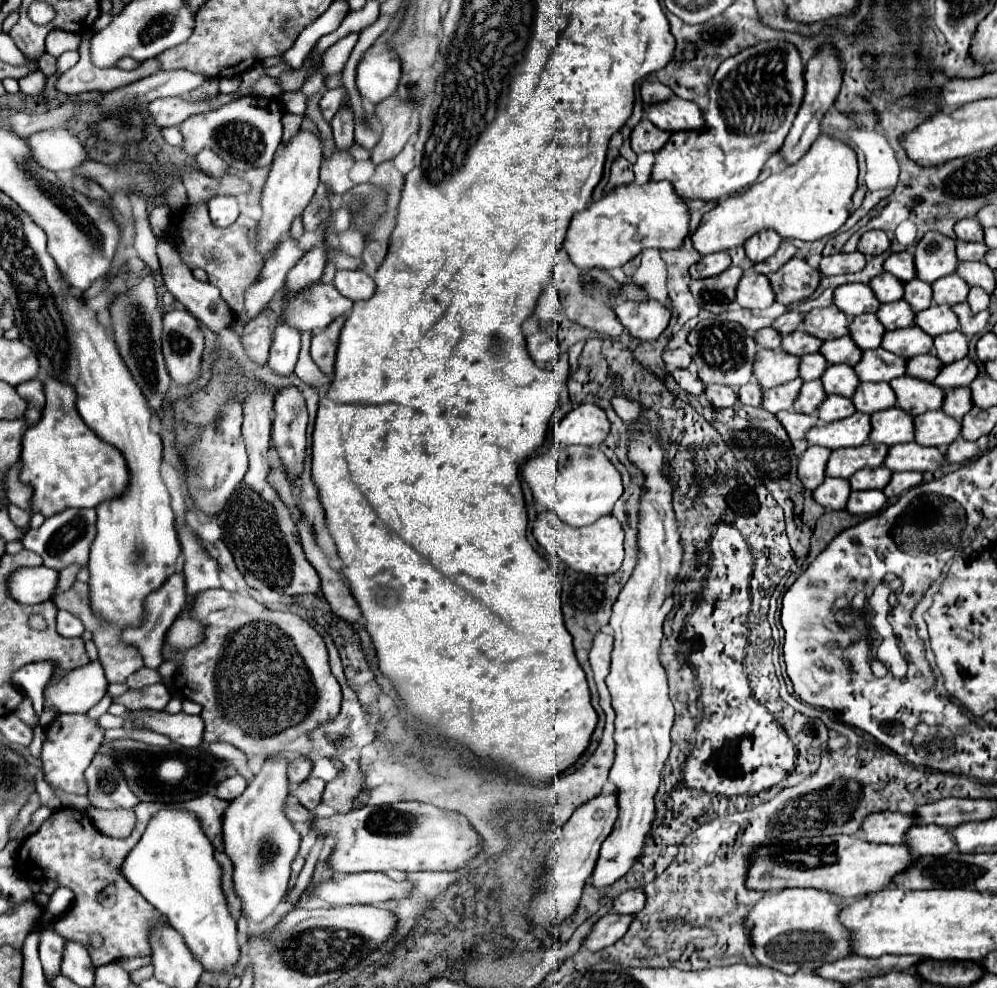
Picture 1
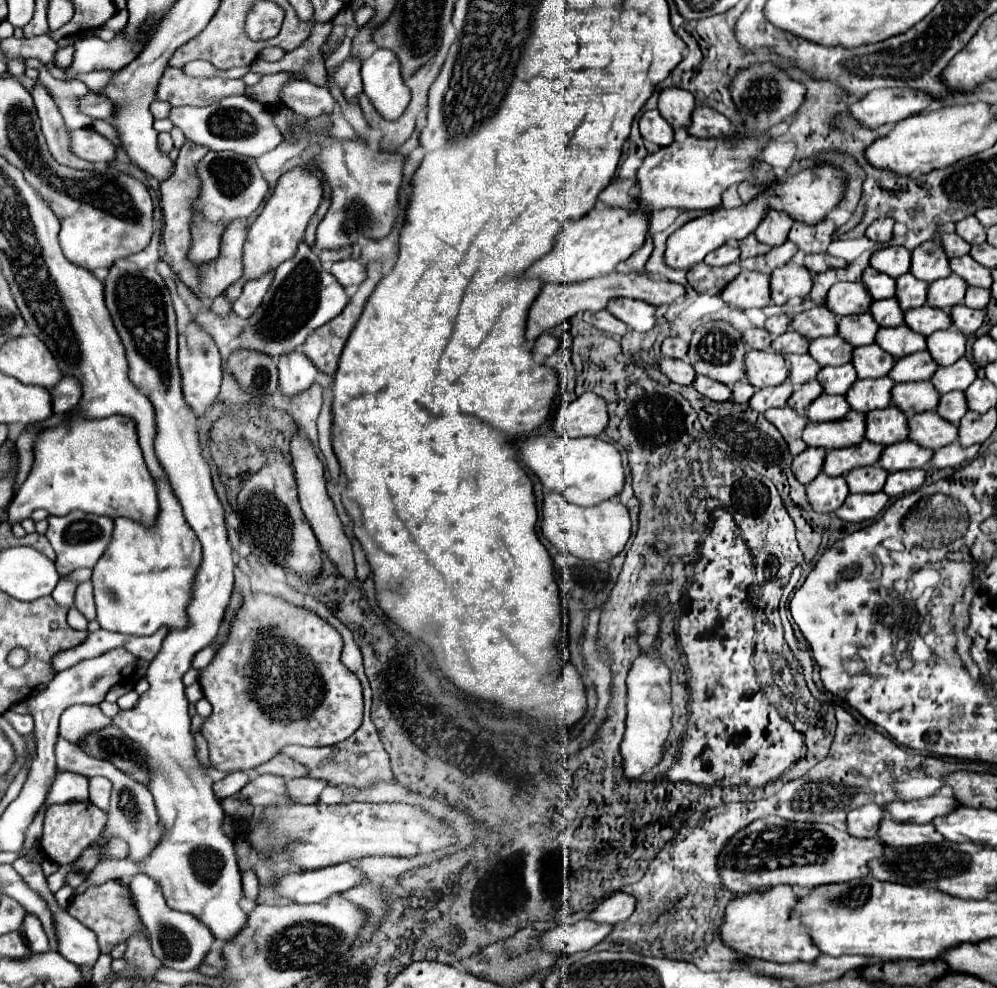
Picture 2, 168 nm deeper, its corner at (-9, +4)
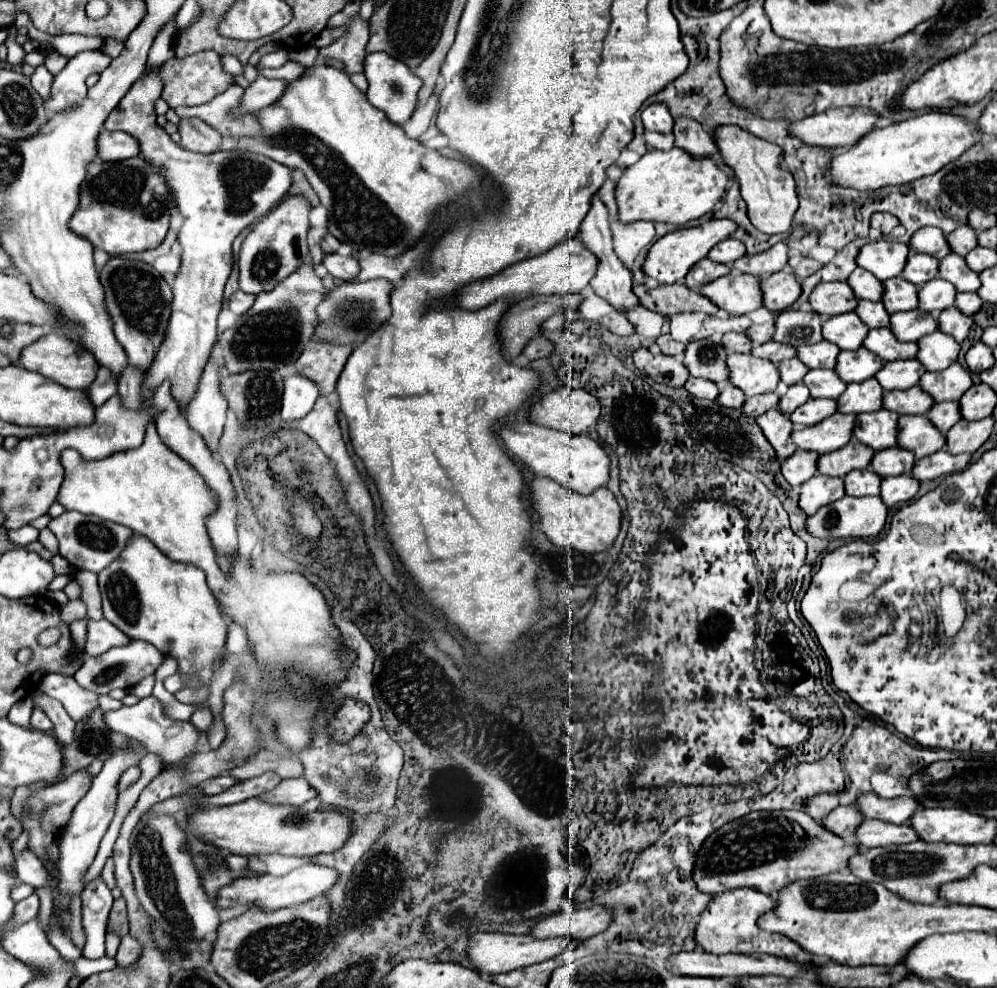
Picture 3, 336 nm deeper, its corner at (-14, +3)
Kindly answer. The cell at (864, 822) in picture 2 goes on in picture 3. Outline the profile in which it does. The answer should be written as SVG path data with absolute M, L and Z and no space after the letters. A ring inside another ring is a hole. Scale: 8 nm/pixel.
M853 805L849 807L839 807L835 811L831 811L825 819L823 825L827 829L831 829L833 833L839 833L839 837L843 839L853 839L857 833L857 827L863 823L863 815L859 813L859 809L855 809Z

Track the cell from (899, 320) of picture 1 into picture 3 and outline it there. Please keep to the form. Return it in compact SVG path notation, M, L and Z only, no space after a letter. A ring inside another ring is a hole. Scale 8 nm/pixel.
M859 301L855 313L861 317L865 325L873 327L889 327L889 313L885 311L883 303L873 303L873 301Z

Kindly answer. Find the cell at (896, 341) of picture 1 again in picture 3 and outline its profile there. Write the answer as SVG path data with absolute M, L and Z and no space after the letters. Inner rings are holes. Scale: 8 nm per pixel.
M891 327L883 329L871 329L865 341L865 347L883 357L885 361L895 361L895 359L915 359L919 347L915 343L903 343L899 341Z

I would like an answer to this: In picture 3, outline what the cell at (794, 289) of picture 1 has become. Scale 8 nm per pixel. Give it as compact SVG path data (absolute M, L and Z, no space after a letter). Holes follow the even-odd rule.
M779 271L761 281L763 301L769 311L789 309L801 295L801 281L791 271Z

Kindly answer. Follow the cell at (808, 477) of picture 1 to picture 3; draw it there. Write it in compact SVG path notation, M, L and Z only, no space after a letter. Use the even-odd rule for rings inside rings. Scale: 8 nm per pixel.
M799 449L787 461L783 461L781 471L793 487L799 487L817 473L817 459L819 459L819 453L807 453Z

